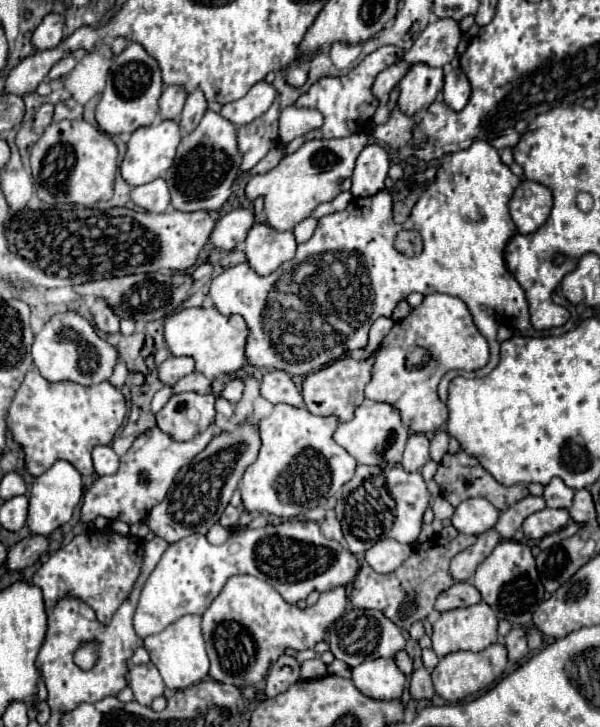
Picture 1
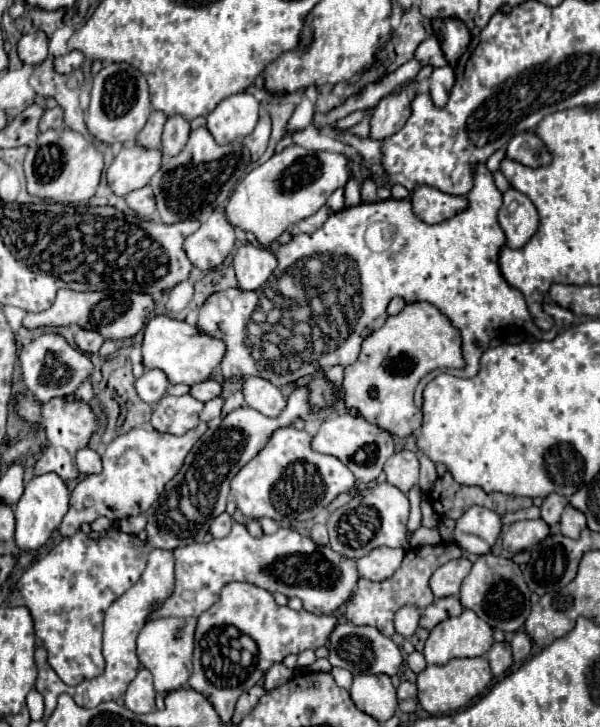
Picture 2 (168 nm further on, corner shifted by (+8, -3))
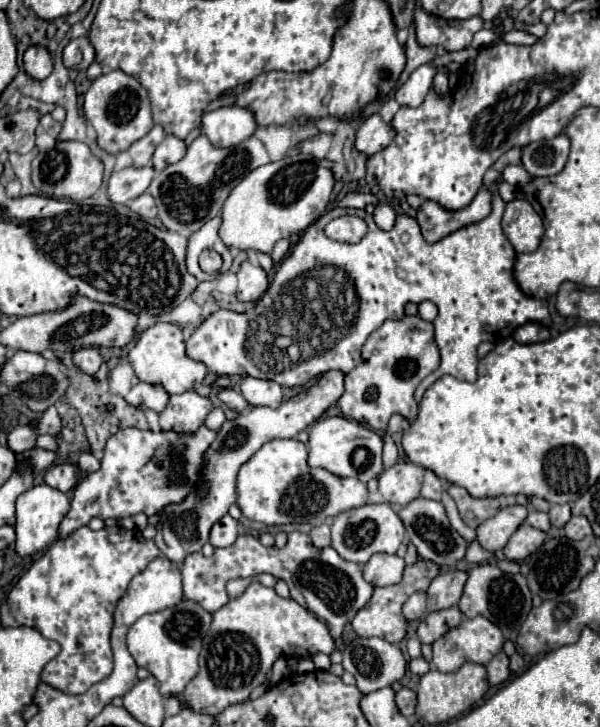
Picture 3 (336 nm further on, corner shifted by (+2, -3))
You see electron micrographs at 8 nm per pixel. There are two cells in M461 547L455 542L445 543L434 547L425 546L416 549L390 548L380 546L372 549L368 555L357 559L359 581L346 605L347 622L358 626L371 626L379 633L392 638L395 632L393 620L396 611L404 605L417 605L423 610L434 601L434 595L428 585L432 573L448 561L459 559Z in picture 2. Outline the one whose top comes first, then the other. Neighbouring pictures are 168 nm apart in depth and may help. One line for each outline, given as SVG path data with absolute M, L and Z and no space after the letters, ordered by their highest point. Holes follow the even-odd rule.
M442 542L434 547L409 548L409 550L406 550L399 569L390 579L382 582L373 582L359 578L355 591L348 599L348 602L345 603L347 622L358 626L375 627L382 635L392 638L395 632L393 620L396 611L404 605L417 605L418 610L423 610L427 605L430 605L435 598L428 585L430 576L438 567L442 567L442 565L453 559L459 559L461 555L461 547L458 547L455 542Z
M380 546L372 549L365 557L357 559L359 578L373 582L390 579L402 564L405 553L403 548Z

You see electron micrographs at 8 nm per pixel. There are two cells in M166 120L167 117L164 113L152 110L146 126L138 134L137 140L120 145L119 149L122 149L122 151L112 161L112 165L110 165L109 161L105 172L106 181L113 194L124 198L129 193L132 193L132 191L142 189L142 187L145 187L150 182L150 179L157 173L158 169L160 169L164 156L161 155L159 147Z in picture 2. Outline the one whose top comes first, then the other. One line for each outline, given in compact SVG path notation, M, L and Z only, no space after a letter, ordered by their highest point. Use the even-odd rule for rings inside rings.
M152 110L146 126L138 134L136 140L138 145L143 147L143 149L159 148L166 120L167 117L164 113Z
M137 141L120 145L118 157L110 161L106 170L106 181L110 191L126 197L136 189L142 189L161 167L164 156L160 149L143 149Z

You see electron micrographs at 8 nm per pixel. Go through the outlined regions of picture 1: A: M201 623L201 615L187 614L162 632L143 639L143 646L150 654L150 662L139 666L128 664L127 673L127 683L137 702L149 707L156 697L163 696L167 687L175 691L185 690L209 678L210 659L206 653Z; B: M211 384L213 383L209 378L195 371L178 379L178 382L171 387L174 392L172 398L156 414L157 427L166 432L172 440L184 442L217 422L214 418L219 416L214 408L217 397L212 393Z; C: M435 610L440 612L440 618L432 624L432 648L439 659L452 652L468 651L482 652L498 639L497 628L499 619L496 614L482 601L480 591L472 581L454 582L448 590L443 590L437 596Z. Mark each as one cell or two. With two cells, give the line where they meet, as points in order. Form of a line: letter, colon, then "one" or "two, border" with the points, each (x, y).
A: two, border (150, 661), (159, 674), (167, 686)
B: two, border (211, 393), (199, 393), (191, 390), (173, 394)
C: two, border (481, 601), (472, 605), (447, 609), (441, 613)

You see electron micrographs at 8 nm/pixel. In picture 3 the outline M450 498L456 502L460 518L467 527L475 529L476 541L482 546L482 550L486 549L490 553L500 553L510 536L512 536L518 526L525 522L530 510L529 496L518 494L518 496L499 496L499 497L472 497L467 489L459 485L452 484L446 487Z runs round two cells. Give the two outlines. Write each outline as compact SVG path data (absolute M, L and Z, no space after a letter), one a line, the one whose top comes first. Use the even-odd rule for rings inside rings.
M452 484L446 487L450 498L456 502L460 518L467 527L477 529L489 517L496 515L497 511L511 505L529 506L529 496L518 494L518 496L499 497L472 497L467 489L459 485Z
M517 504L502 508L478 525L475 540L480 543L482 550L500 553L518 526L525 522L529 510L529 507Z

